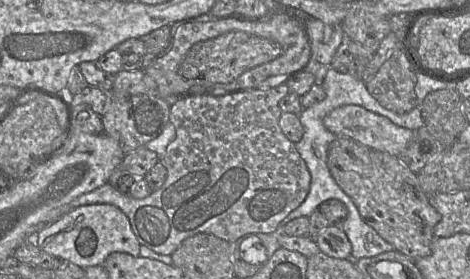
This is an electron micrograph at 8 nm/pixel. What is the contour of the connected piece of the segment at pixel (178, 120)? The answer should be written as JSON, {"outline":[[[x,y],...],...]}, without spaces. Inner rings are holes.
{"outline":[[[286,83],[268,89],[256,88],[249,90],[240,90],[224,95],[212,95],[210,93],[200,93],[195,96],[179,97],[171,102],[169,121],[173,124],[176,130],[176,136],[166,148],[166,152],[162,157],[162,162],[167,168],[167,177],[162,185],[156,191],[152,191],[145,198],[134,198],[129,193],[122,193],[110,183],[94,189],[91,192],[84,193],[66,205],[61,206],[61,215],[83,205],[107,203],[119,207],[129,218],[131,227],[139,243],[144,245],[154,252],[161,255],[171,255],[181,243],[198,233],[214,234],[230,243],[235,243],[238,239],[245,235],[253,233],[275,233],[281,229],[282,220],[295,210],[307,197],[310,190],[311,175],[306,166],[306,163],[301,158],[295,148],[295,144],[291,142],[282,132],[279,126],[279,119],[282,114],[279,108],[279,101],[289,93],[289,87]]]}

